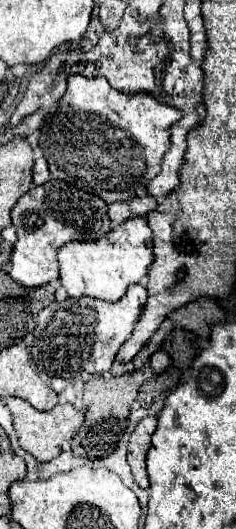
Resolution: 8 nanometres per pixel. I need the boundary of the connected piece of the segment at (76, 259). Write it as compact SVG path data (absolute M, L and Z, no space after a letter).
M132 217L116 225L106 237L98 241L70 241L58 249L60 283L70 297L94 297L104 301L118 301L128 285L138 283L152 261L152 231L146 217Z

